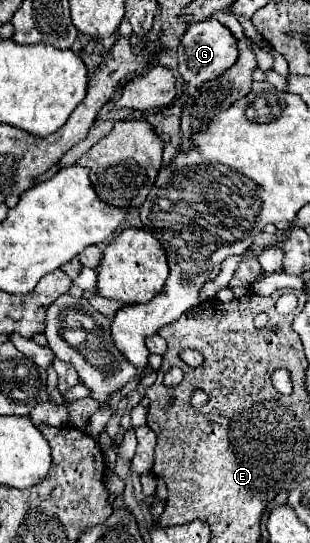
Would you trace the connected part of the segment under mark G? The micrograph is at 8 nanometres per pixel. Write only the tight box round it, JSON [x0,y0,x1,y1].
[177,20,239,88]

